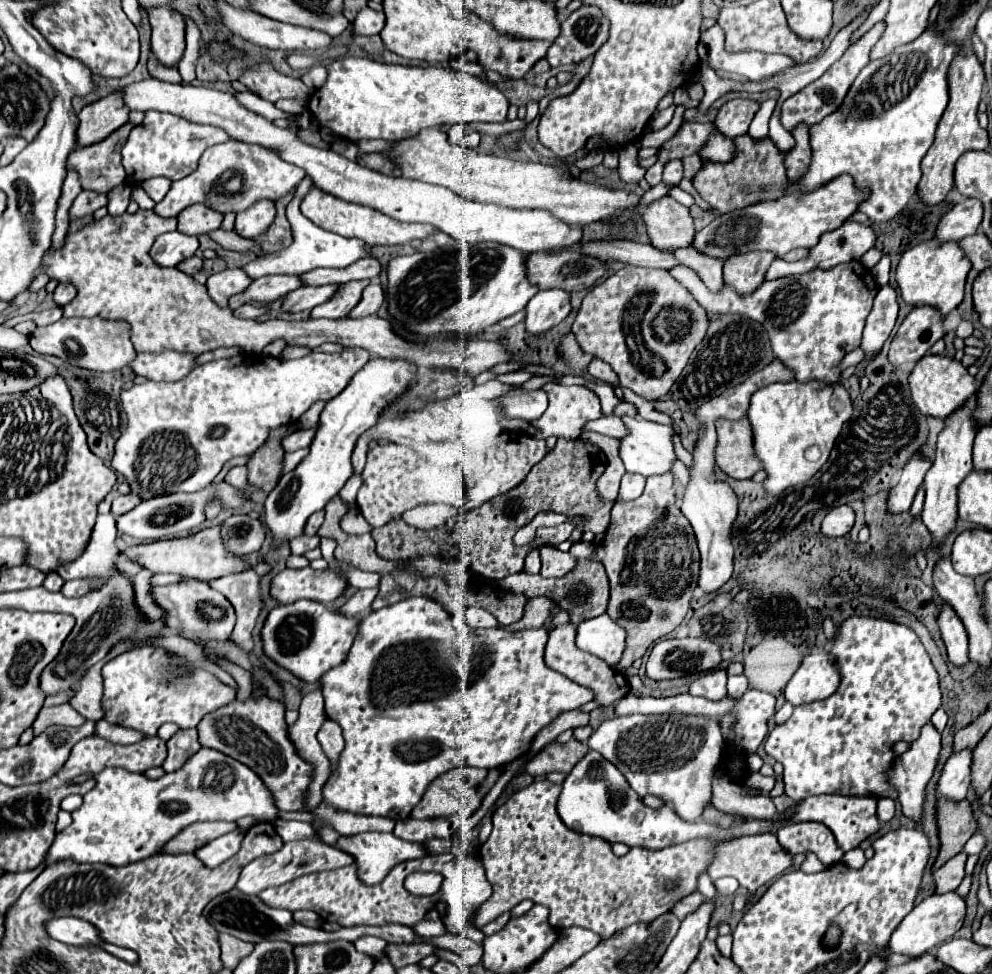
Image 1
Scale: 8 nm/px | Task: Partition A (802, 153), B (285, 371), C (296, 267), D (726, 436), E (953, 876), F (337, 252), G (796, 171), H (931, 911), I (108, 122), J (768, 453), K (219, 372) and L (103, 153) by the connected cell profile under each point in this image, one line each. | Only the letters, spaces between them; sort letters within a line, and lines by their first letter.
A G
B K
C F
D
E
H
I
J
L

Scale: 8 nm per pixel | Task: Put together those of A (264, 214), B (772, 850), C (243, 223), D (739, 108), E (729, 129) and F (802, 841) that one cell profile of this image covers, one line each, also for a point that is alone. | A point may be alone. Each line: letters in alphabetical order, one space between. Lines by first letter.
A C
B
D E
F

